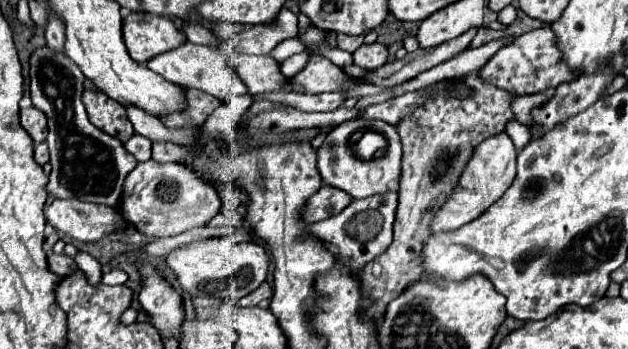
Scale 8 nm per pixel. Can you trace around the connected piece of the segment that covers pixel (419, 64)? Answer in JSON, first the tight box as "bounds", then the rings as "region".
{"bounds":[363,26,477,86],"region":[[[477,26],[469,28],[467,32],[463,32],[461,36],[441,44],[441,46],[433,46],[433,48],[419,48],[415,52],[409,52],[403,60],[395,60],[395,62],[387,62],[385,66],[369,72],[367,76],[363,76],[367,82],[377,84],[377,86],[399,86],[411,78],[415,78],[417,74],[445,62],[451,60],[453,56],[457,56],[459,52],[463,52],[471,40],[477,34]]]}

